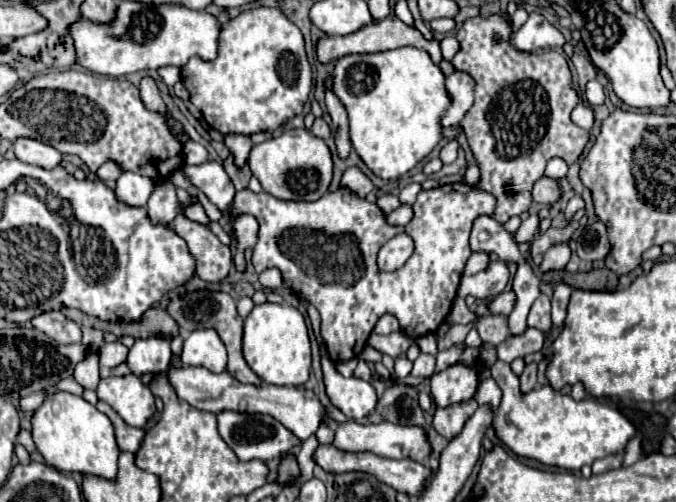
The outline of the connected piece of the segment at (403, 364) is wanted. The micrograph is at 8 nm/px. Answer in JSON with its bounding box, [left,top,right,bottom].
[394,356,413,378]

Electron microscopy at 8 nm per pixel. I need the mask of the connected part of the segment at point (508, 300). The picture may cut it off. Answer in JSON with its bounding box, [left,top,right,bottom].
[490,288,516,316]

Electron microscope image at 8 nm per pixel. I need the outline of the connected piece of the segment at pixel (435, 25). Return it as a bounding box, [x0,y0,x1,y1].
[431,18,456,33]

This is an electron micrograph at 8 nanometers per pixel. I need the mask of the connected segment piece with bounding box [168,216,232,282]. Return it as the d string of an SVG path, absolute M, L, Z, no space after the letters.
M176 216L170 224L178 236L182 236L196 258L196 274L206 282L220 282L232 264L230 248L224 246L206 226Z

